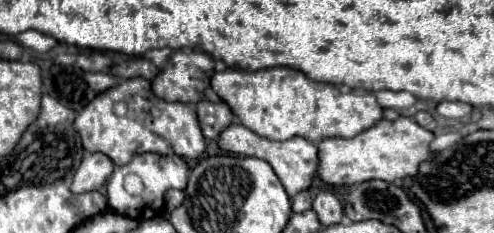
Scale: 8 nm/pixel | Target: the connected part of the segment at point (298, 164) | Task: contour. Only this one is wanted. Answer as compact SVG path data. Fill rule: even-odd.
M234 123L234 125L230 125L228 129L222 131L222 135L218 137L218 145L228 153L248 155L248 157L258 157L258 159L268 161L272 165L274 173L278 175L278 179L282 181L282 185L284 185L286 193L290 195L290 199L294 195L298 195L300 191L310 189L312 179L316 177L316 171L318 171L318 165L320 165L316 143L312 143L304 137L292 137L288 141L270 141L270 139L260 137L254 131L246 129L244 125L238 125L238 123Z

